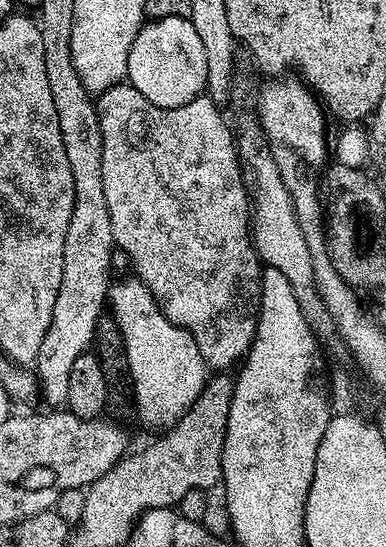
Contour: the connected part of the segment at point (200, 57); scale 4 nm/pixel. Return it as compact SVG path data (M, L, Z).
M166 17L147 22L131 43L127 80L152 105L181 108L206 89L206 51L188 18Z

